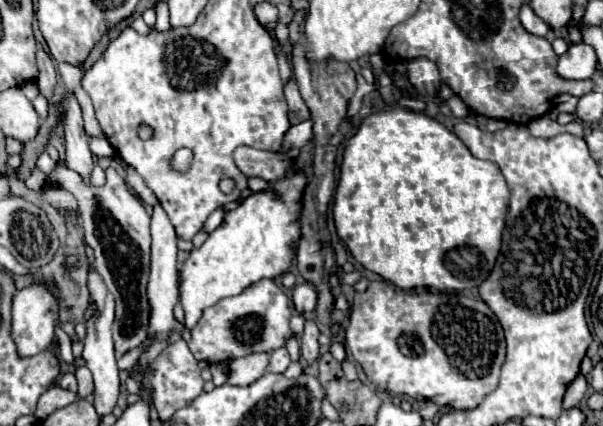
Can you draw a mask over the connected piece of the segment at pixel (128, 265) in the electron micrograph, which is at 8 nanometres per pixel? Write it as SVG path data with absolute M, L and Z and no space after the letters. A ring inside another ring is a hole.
M58 164L50 178L54 186L74 192L84 220L84 240L96 254L96 270L102 274L108 290L116 298L116 320L112 326L116 358L140 346L148 334L148 298L146 284L150 274L150 214L142 202L128 190L124 178L112 168L105 170L106 184L102 188L86 186L78 173ZM78 188L78 190L76 190Z

